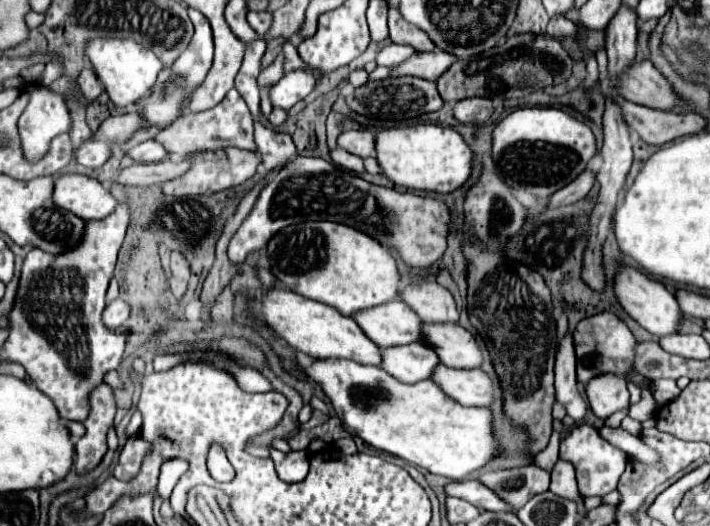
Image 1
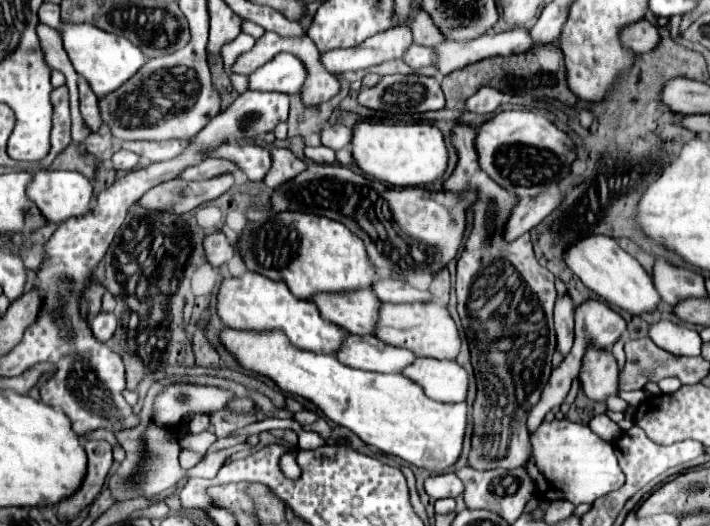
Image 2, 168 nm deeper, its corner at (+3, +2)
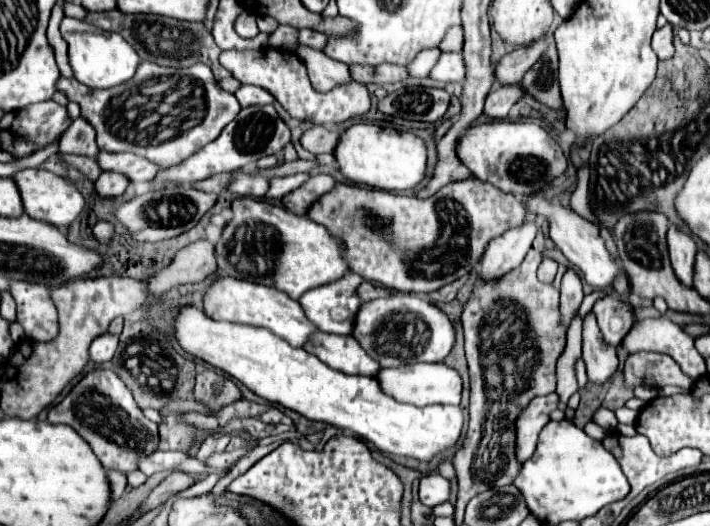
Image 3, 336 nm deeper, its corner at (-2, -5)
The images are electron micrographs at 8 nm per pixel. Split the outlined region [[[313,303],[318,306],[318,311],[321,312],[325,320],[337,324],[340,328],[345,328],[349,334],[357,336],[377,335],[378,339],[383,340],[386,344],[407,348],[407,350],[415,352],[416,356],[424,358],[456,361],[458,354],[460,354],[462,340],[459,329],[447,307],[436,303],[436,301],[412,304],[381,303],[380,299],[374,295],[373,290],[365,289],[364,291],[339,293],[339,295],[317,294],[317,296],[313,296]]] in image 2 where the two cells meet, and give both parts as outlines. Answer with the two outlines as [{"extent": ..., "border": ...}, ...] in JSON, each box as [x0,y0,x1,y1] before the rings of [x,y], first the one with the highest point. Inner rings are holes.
[{"extent":[313,289,381,336],"border":[[[365,289],[364,291],[339,293],[339,295],[317,294],[317,296],[313,296],[313,303],[318,306],[318,311],[321,312],[325,320],[337,324],[340,328],[345,328],[349,334],[357,336],[375,335],[381,301],[374,295],[373,290]]]},{"extent":[375,301,462,361],"border":[[[436,301],[412,304],[381,303],[375,335],[386,344],[407,348],[419,357],[456,361],[462,340],[454,322],[447,307]]]}]

